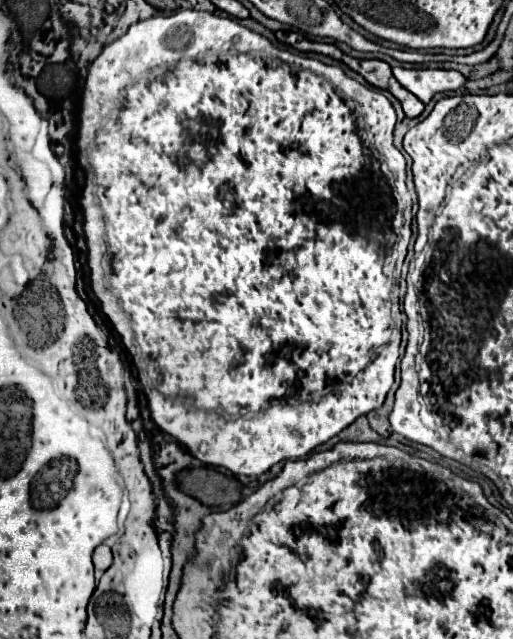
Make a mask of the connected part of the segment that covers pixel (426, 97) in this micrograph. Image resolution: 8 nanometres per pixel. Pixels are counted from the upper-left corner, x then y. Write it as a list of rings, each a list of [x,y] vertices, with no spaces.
[[[394,68],[392,72],[394,78],[424,104],[428,104],[436,92],[460,90],[466,82],[466,78],[460,72],[442,68]]]

